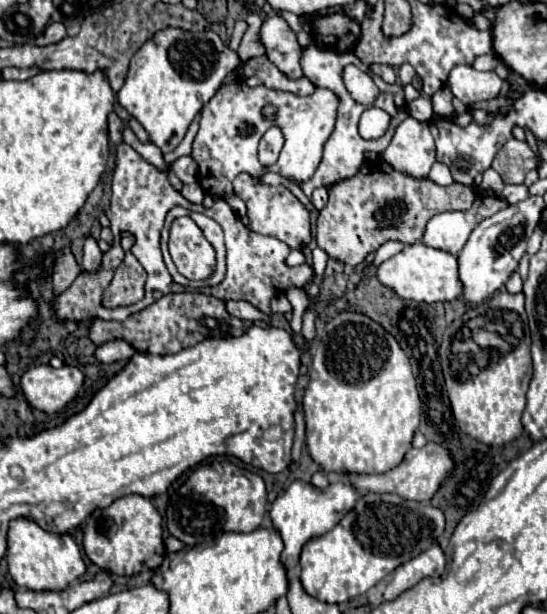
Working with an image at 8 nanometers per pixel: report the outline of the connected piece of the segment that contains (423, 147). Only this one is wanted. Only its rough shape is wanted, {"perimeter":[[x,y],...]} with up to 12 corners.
{"perimeter":[[406,116],[380,156],[426,178],[436,162],[430,124]]}

